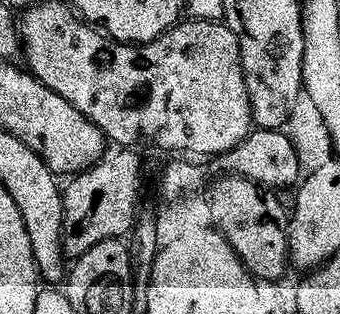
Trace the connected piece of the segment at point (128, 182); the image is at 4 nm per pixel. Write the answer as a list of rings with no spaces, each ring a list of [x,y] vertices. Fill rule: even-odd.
[[[117,150],[117,153],[106,155],[100,164],[88,172],[74,175],[68,181],[69,189],[64,189],[65,198],[65,255],[79,258],[95,246],[108,240],[121,240],[134,231],[138,223],[137,207],[141,204],[141,160],[133,150]]]

